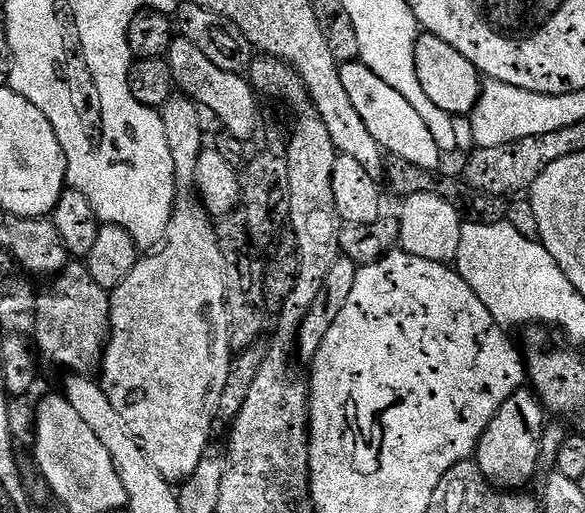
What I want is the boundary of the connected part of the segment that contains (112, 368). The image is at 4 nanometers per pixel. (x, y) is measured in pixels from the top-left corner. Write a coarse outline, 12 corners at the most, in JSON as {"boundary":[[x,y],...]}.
{"boundary":[[191,98],[158,113],[168,234],[111,291],[100,387],[180,484],[230,386]]}

